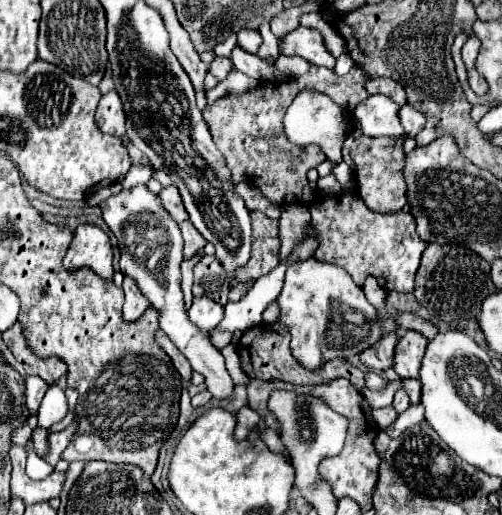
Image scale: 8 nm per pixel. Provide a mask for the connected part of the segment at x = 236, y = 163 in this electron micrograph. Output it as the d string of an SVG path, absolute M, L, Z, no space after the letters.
M312 66L310 72L298 78L286 78L286 80L288 82L282 82L282 84L264 82L256 90L250 90L246 94L236 94L236 96L228 94L216 100L212 106L206 104L204 120L210 126L210 132L218 150L226 156L226 162L234 180L246 180L248 184L254 184L272 202L310 204L314 196L308 186L306 172L312 166L318 166L320 162L324 162L326 154L320 150L320 146L294 146L292 142L288 142L282 128L282 118L286 109L294 100L294 96L298 94L298 90L302 88L328 94L336 104L340 104L348 112L352 112L352 108L358 102L366 100L366 96L370 94L364 92L366 76L364 72L358 72L358 68L352 68L340 80L338 76L332 74L332 70Z

